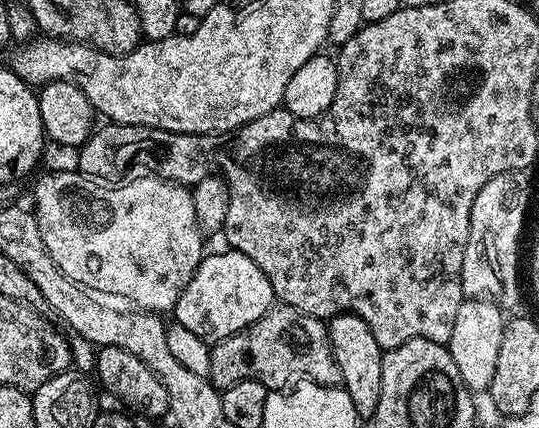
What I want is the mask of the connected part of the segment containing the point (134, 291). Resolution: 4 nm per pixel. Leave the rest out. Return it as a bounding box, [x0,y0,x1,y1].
[32,172,204,312]

